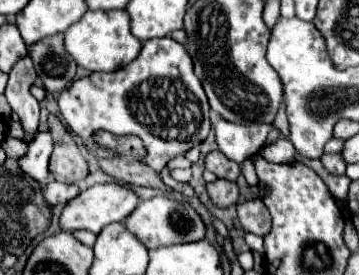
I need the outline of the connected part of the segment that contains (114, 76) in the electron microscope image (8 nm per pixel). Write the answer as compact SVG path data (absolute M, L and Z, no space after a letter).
M171 37L145 41L139 57L113 73L91 73L73 81L73 85L59 95L59 111L69 129L77 133L97 157L109 157L105 149L99 149L91 141L91 135L97 129L141 137L149 153L145 161L155 171L161 171L175 155L183 155L199 145L209 135L211 127L209 103L201 81L193 73L191 57L185 47Z

